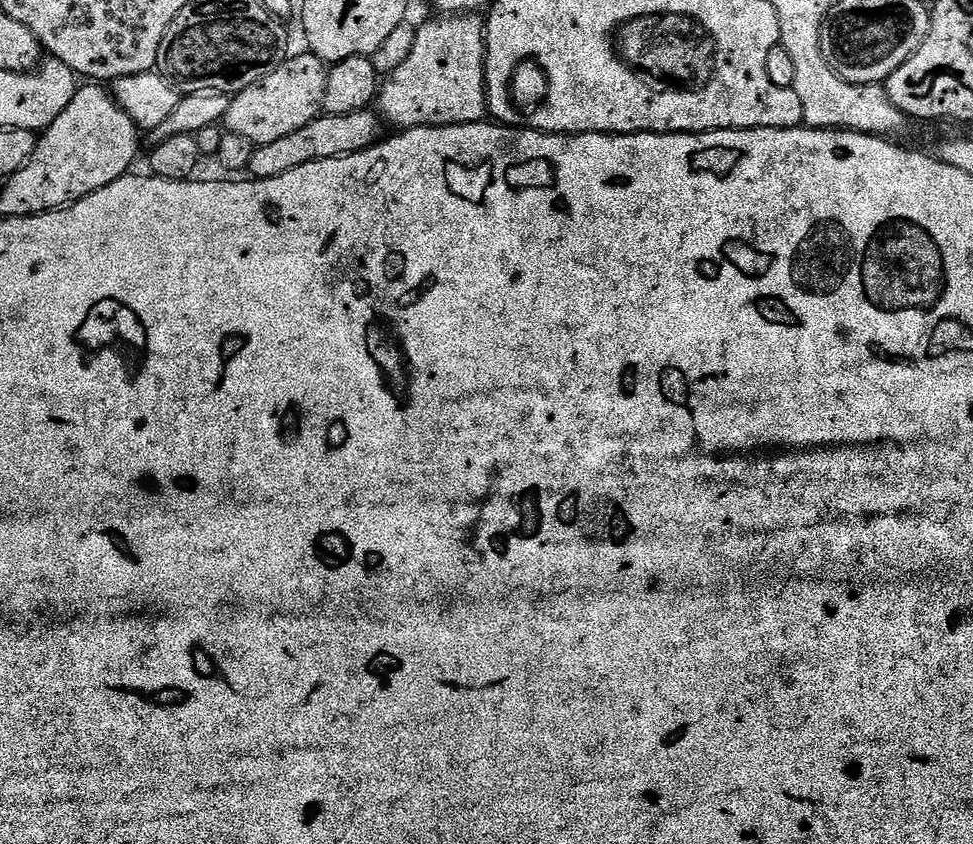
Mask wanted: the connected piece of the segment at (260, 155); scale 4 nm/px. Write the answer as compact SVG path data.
M372 110L341 116L321 114L306 126L302 126L302 130L294 130L294 134L278 138L278 142L259 145L254 158L250 158L247 175L257 180L278 178L278 174L286 174L286 170L294 170L294 166L306 166L306 162L347 156L350 152L362 152L381 139L380 124L382 125L381 117Z

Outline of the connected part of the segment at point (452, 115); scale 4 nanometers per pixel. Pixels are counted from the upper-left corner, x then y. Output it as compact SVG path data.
M448 14L440 19L444 20L432 20L416 28L410 58L406 58L378 89L379 115L387 123L389 120L393 129L478 124L489 115L484 77L485 21L476 14Z

